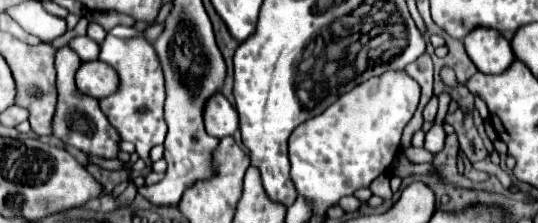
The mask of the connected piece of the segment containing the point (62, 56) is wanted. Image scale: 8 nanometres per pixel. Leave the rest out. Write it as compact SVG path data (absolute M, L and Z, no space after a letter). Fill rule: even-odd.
M64 46L56 52L58 108L56 108L56 118L54 118L54 136L60 138L62 142L82 150L84 154L92 154L92 156L100 156L100 158L116 158L120 136L112 130L108 118L104 116L104 112L98 106L98 100L78 92L78 88L74 84L74 74L80 64L82 64L82 60L68 46Z

